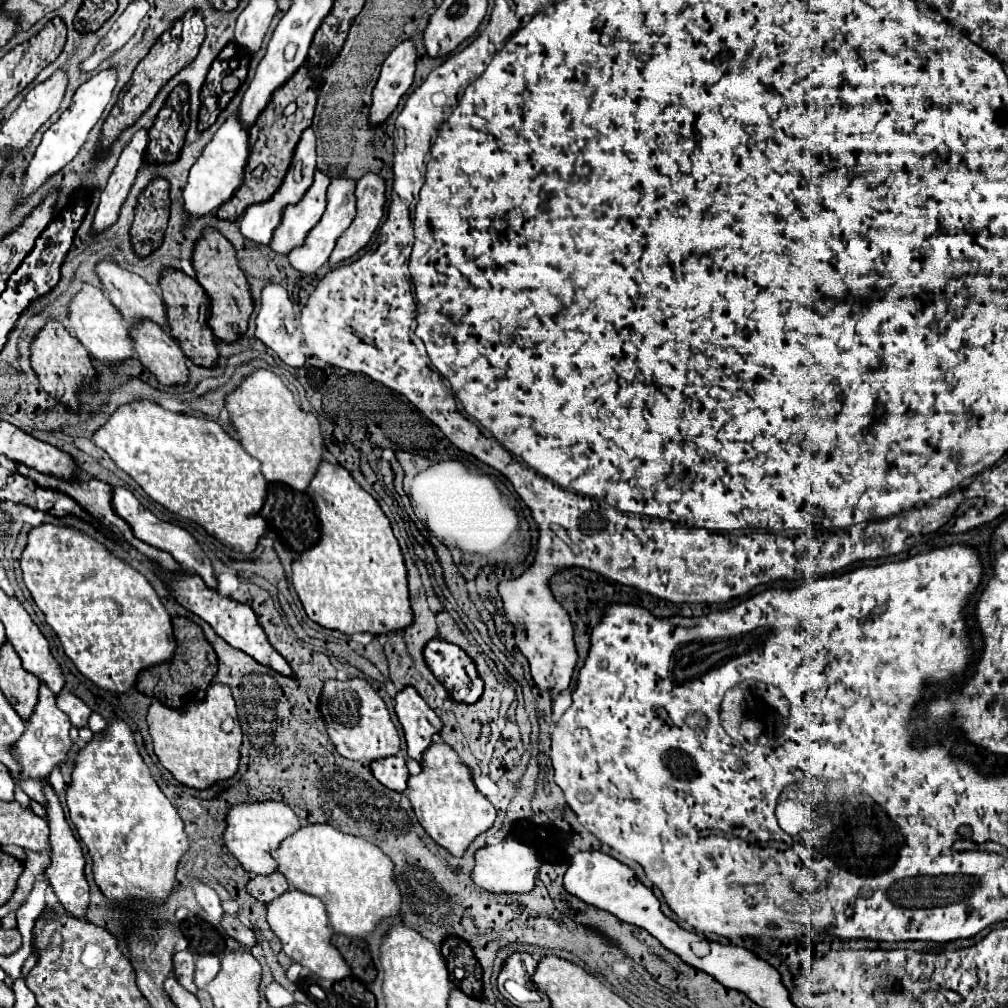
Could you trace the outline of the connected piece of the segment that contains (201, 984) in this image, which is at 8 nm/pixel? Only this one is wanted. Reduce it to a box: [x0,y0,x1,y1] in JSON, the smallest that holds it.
[194,955,220,991]

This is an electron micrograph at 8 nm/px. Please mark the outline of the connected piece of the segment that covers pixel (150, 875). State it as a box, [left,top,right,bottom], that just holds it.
[66,719,188,903]

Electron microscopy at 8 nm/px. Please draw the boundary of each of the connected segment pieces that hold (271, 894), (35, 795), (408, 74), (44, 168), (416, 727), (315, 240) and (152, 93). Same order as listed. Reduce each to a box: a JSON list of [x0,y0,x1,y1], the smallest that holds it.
[[246,871,288,903],[22,779,44,805],[370,39,416,125],[18,65,118,201],[394,687,442,761],[288,177,356,273],[102,9,206,147]]

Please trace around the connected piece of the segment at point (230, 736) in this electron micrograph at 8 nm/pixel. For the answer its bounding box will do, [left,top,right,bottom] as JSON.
[146,683,242,789]

